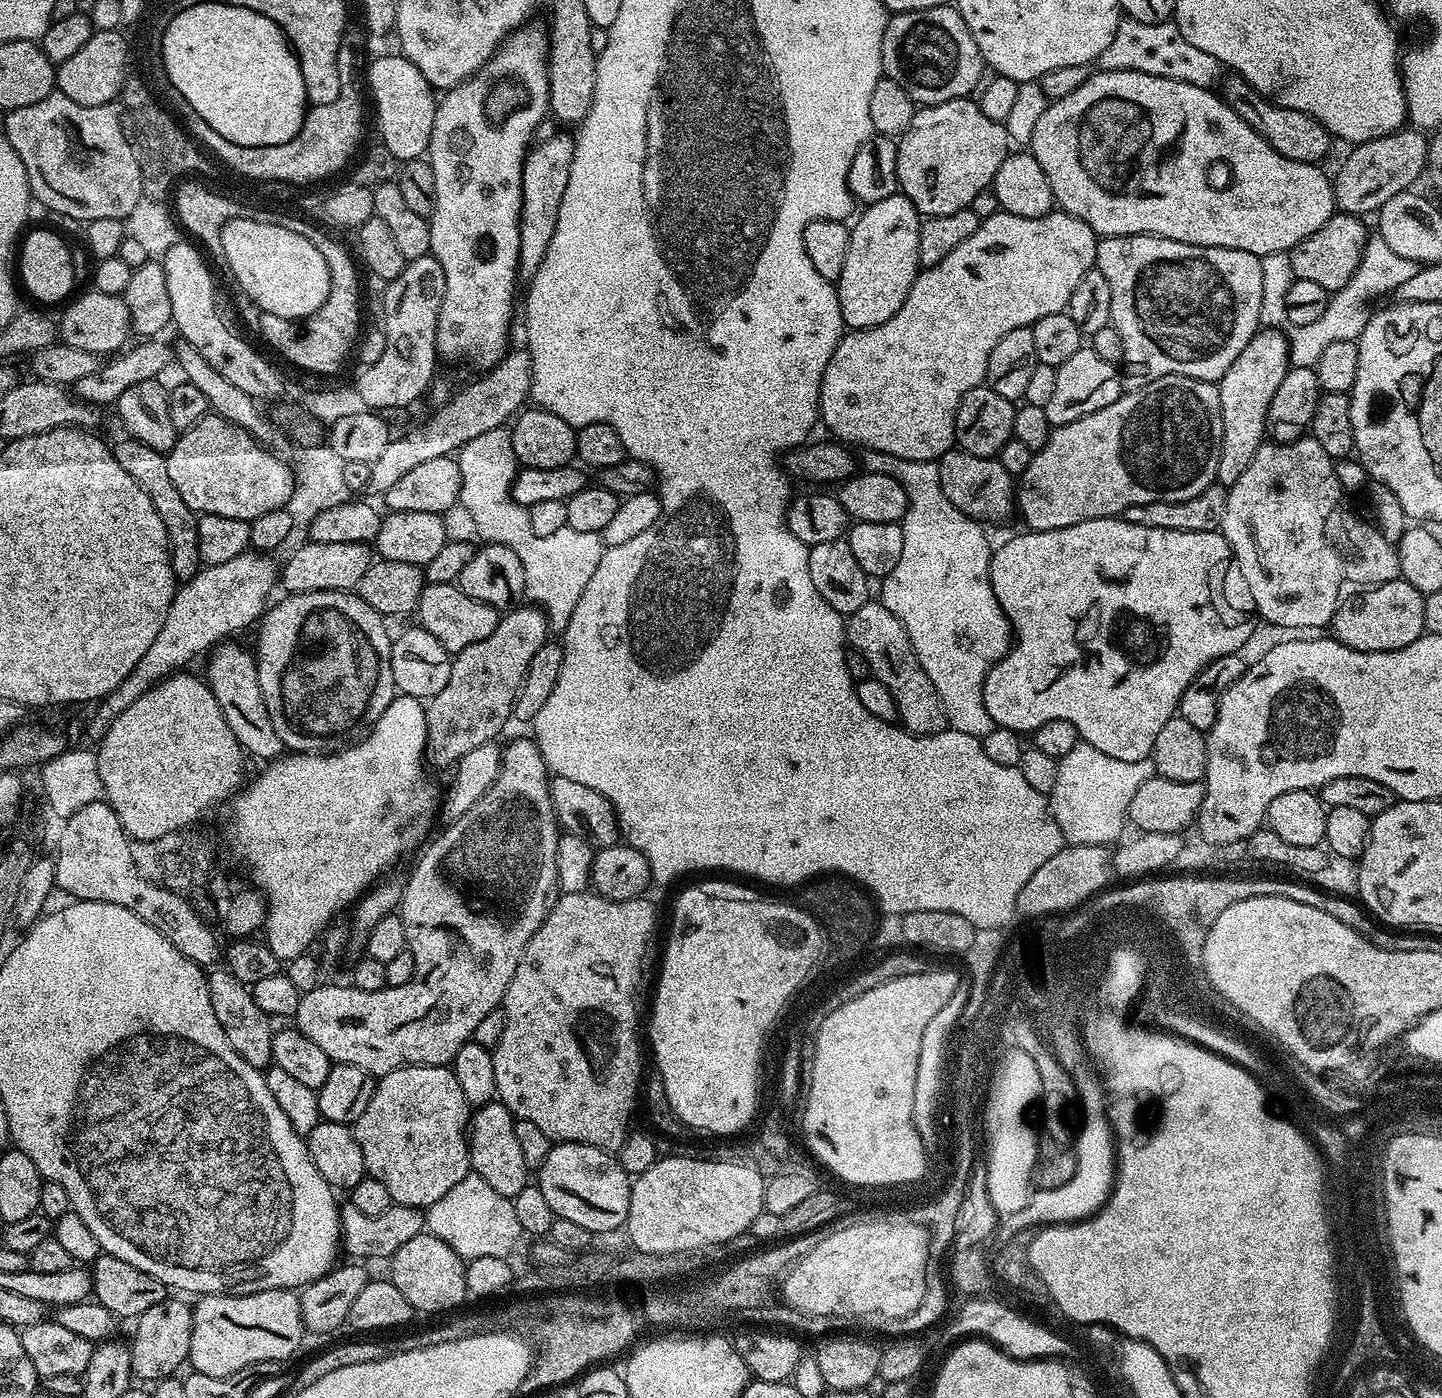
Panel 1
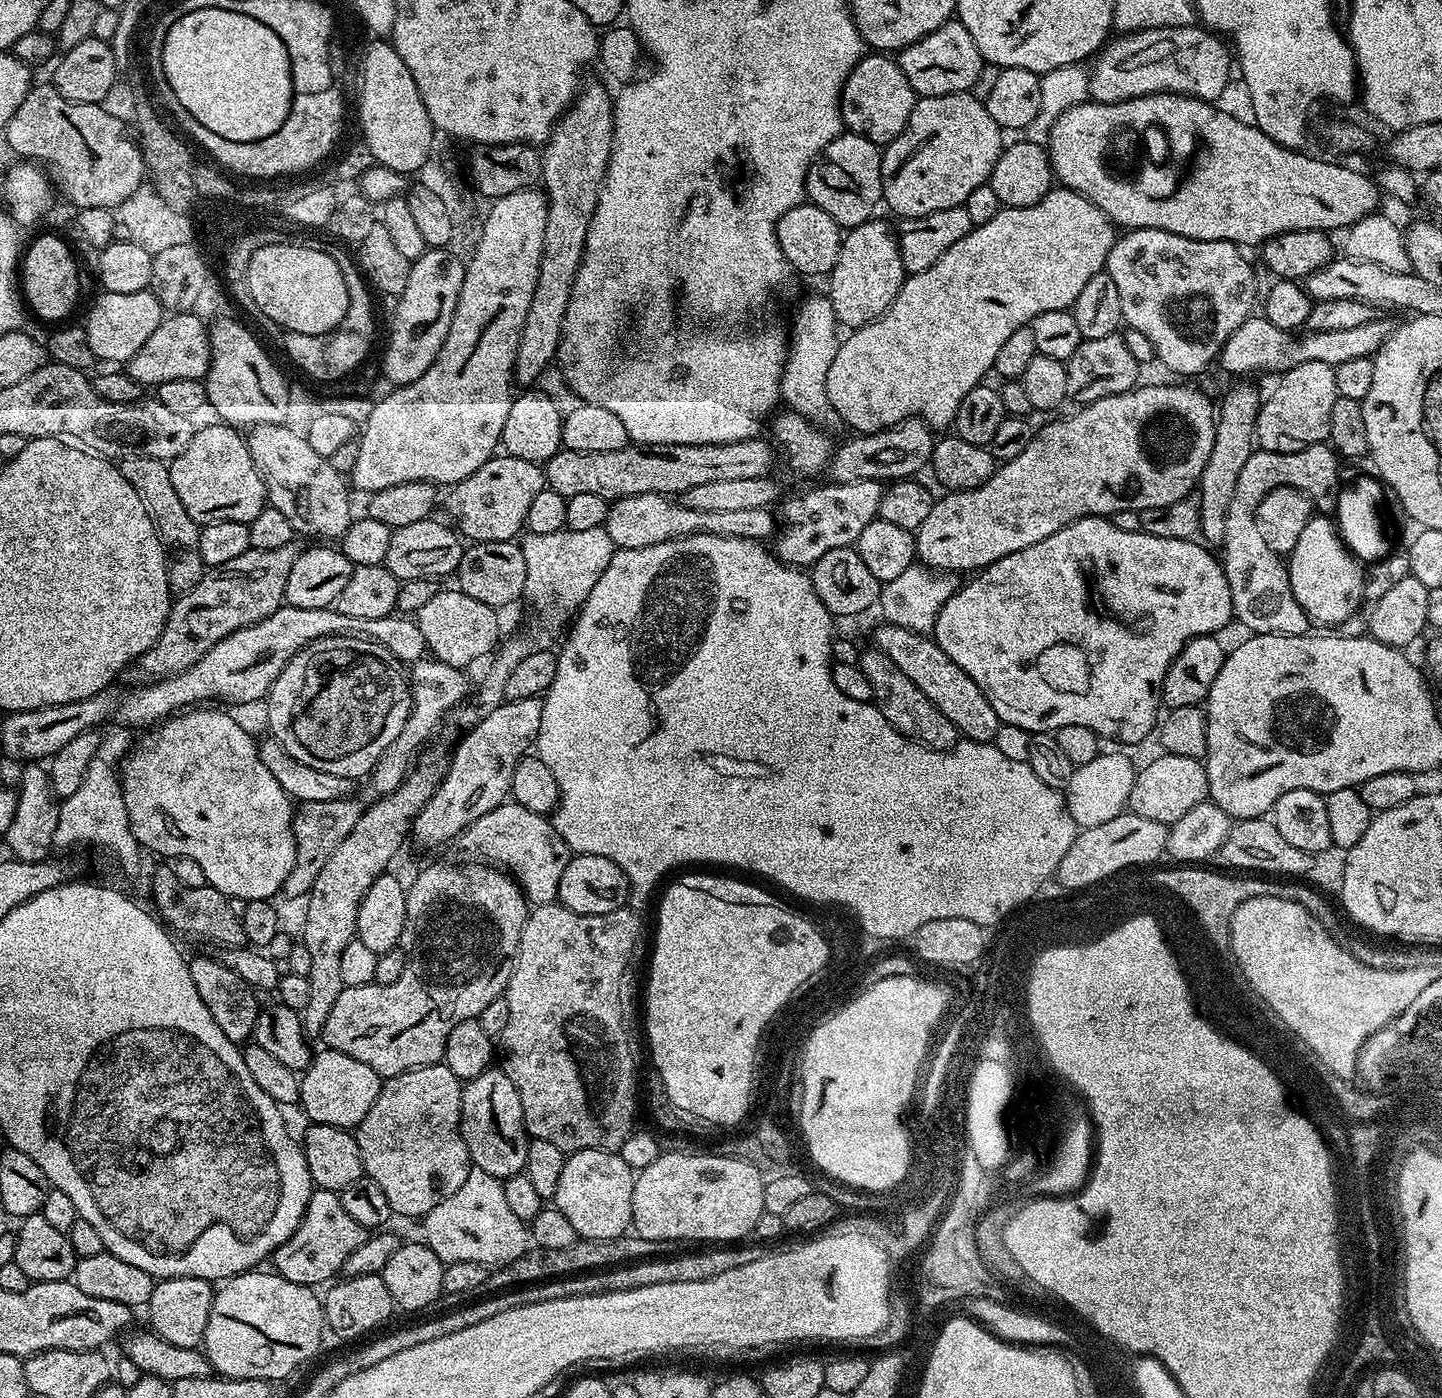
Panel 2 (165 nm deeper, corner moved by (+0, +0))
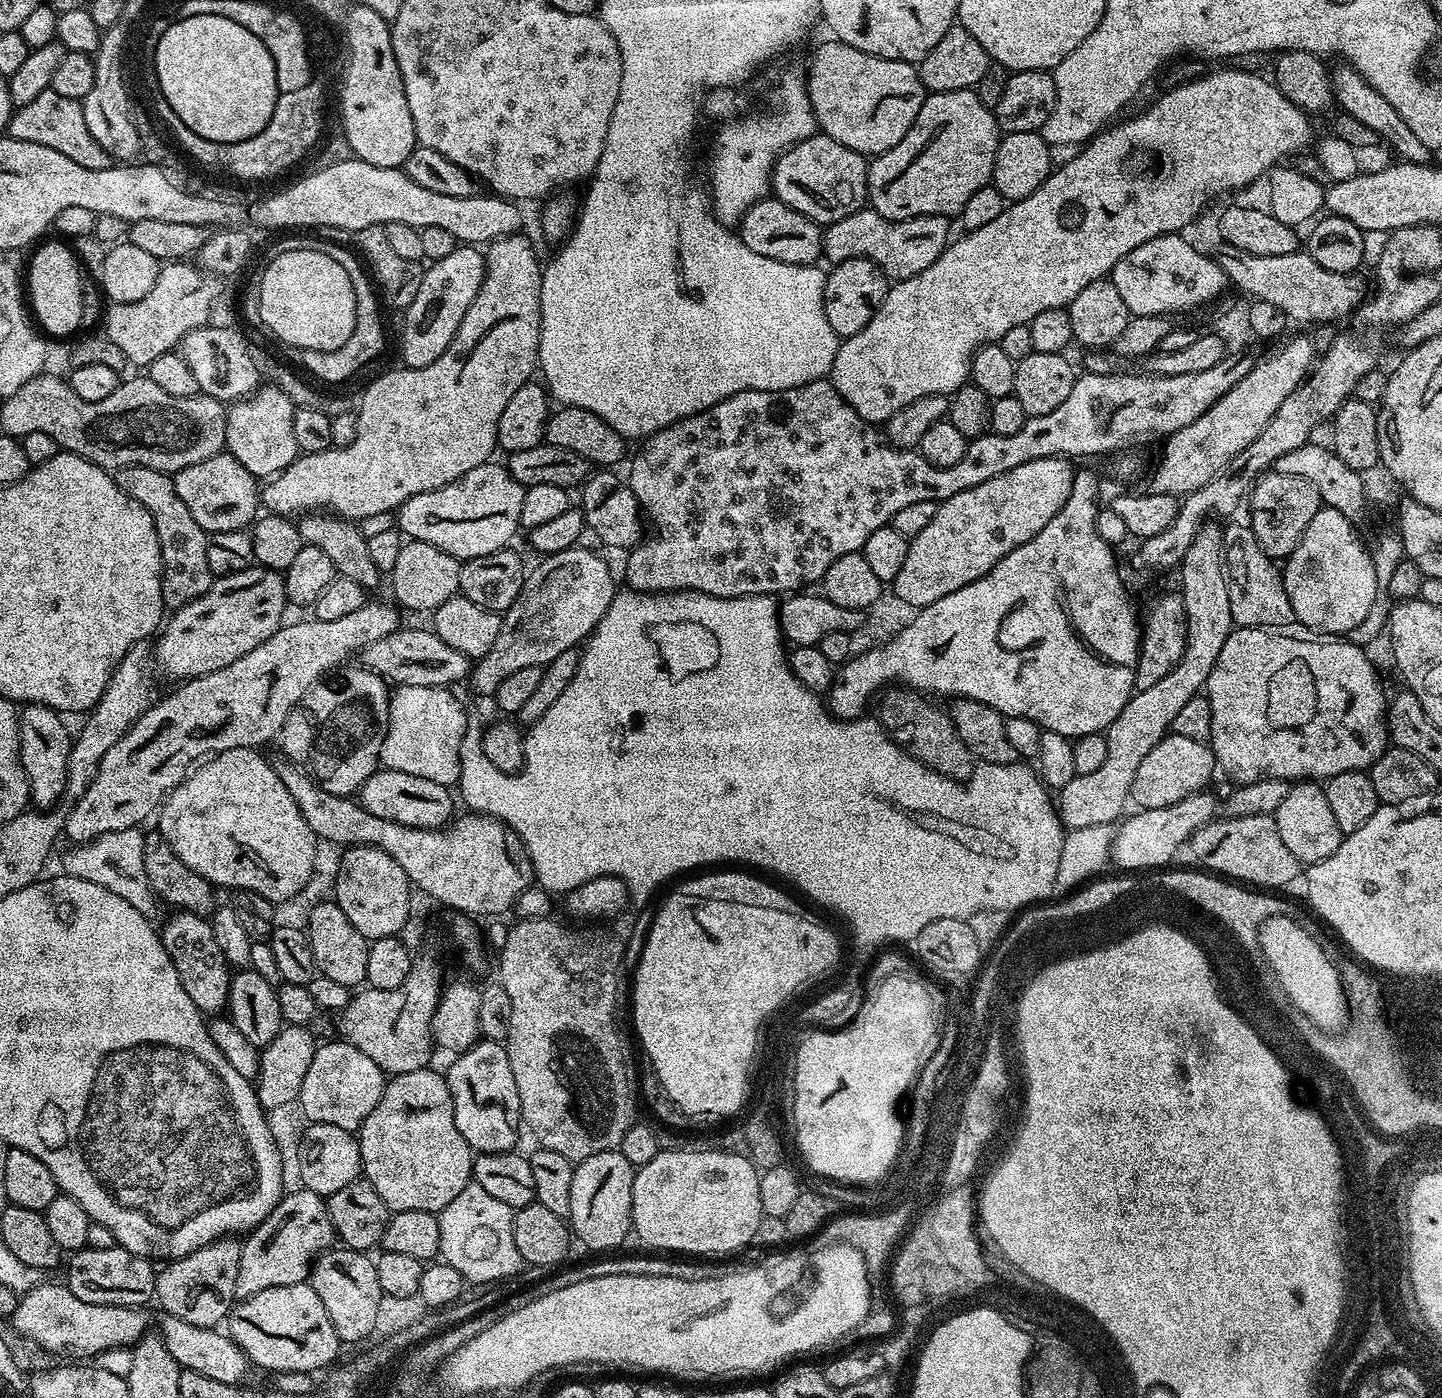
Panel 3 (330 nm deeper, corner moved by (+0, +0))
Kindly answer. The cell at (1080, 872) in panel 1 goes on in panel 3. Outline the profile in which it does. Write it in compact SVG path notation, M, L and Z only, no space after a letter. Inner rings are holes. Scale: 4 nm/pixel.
M1212 790L1195 792L1190 798L1182 798L1182 802L1174 802L1174 806L1145 808L1133 813L1128 821L1125 819L1119 825L1112 841L1111 859L1114 864L1116 860L1117 866L1120 867L1117 869L1120 870L1160 870L1171 865L1172 855L1179 848L1183 849L1199 828L1218 816L1216 796Z

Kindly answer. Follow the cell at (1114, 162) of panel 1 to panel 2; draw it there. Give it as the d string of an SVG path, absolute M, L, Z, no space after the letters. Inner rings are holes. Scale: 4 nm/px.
M1155 92L1149 96L1139 96L1113 104L1085 102L1074 106L1066 110L1066 114L1062 114L1062 118L1058 118L1058 122L1054 122L1054 126L1048 132L1046 147L1052 163L1053 177L1063 187L1074 190L1090 202L1094 202L1094 206L1098 206L1098 210L1102 210L1102 214L1110 217L1113 224L1121 229L1153 228L1166 230L1170 234L1178 234L1182 238L1191 240L1205 240L1206 242L1225 240L1237 246L1245 246L1244 244L1260 246L1265 240L1294 230L1318 230L1319 232L1333 230L1332 228L1347 230L1354 222L1358 222L1364 216L1373 215L1377 211L1376 203L1382 200L1382 193L1371 175L1363 176L1362 173L1355 172L1344 164L1315 160L1312 156L1303 156L1303 151L1283 148L1281 144L1274 142L1266 134L1262 134L1262 130L1257 128L1255 123L1247 119L1246 121L1239 120L1238 117L1231 116L1230 113L1216 107L1220 106L1207 100L1199 100L1196 96L1180 96L1177 92Z

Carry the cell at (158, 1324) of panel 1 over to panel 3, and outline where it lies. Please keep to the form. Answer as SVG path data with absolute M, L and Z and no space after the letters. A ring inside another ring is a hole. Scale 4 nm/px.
M221 1238L182 1258L167 1261L156 1274L155 1303L160 1303L167 1315L182 1318L182 1322L190 1322L190 1326L219 1329L237 1299L240 1246L239 1239Z

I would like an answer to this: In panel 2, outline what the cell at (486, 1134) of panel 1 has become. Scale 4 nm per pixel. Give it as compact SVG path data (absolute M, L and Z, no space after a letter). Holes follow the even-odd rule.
M493 1066L467 1081L460 1093L460 1133L466 1142L468 1159L486 1174L494 1174L501 1182L521 1175L526 1166L526 1150L530 1139L524 1129L522 1102L514 1082L499 1067Z

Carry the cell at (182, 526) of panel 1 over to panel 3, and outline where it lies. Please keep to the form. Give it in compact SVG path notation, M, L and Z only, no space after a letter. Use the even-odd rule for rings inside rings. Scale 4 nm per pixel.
M126 466L115 469L120 489L134 498L154 518L154 530L160 547L160 581L164 607L175 610L206 594L213 582L210 561L206 559L209 533L198 526L186 502L178 498L176 481L169 473L150 470L150 466Z

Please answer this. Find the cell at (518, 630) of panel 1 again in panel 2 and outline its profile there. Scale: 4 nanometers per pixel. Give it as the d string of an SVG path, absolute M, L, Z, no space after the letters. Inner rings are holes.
M425 752L397 789L369 805L362 818L355 823L354 830L350 831L327 859L318 878L314 880L311 892L306 896L308 909L302 943L306 950L310 950L310 974L307 976L310 982L310 1002L306 1002L304 1011L300 1013L300 1021L310 1038L319 1037L323 1033L326 1017L345 987L340 973L342 950L346 950L348 943L356 939L358 910L362 906L366 890L370 890L378 877L391 869L388 867L399 854L404 839L409 839L416 816L431 799L448 769L447 755L439 756L436 752L424 754Z

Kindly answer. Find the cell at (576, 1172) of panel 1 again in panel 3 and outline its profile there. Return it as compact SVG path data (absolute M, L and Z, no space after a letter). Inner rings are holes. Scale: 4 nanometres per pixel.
M619 1150L594 1154L590 1158L579 1161L573 1167L572 1181L570 1182L570 1214L567 1219L570 1221L571 1231L575 1239L580 1240L588 1248L593 1248L593 1253L608 1254L616 1248L624 1239L627 1238L628 1232L633 1231L632 1226L632 1187L634 1186L635 1171L630 1162Z

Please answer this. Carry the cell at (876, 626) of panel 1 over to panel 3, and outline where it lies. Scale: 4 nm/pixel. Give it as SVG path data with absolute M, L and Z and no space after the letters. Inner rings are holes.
M888 690L883 696L878 719L895 744L938 774L949 776L952 780L967 781L972 775L974 757L970 750L966 750L966 742L958 738L958 730L951 715L945 709L943 712L942 709L935 708L931 699L915 690Z

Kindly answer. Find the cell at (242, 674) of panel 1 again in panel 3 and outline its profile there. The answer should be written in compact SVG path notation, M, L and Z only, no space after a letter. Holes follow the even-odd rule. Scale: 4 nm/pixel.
M381 767L372 772L361 786L358 802L374 818L398 822L415 828L442 828L453 819L452 796L449 785L430 782L430 778L418 778L418 774L402 774L402 770Z

